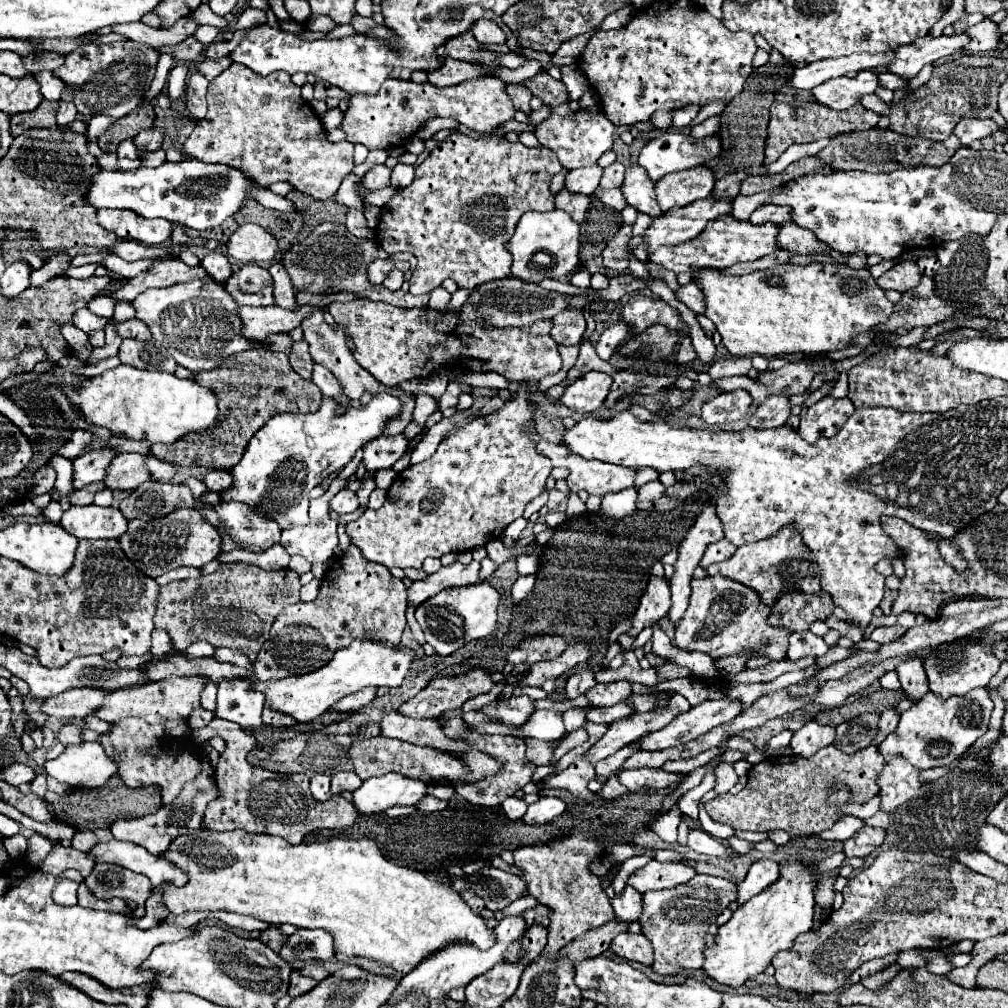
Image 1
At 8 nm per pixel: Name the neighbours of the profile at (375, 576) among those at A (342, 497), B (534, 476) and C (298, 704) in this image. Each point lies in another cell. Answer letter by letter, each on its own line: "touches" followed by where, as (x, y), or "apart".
A: apart
B: touches (367, 558)
C: touches (330, 659)

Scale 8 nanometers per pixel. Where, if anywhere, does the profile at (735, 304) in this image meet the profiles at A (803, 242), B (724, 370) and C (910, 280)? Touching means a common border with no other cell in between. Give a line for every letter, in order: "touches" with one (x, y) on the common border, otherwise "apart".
A: touches (823, 262)
B: touches (740, 356)
C: touches (880, 286)

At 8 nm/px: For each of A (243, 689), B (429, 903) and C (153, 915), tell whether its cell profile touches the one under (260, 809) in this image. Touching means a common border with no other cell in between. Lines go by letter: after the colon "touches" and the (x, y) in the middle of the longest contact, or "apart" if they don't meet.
A: touches (233, 721)
B: touches (252, 832)
C: apart

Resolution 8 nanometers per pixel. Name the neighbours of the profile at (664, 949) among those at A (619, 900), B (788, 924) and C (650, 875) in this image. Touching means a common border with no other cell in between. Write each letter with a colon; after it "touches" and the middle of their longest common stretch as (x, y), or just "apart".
A: touches (642, 907)
B: touches (704, 957)
C: touches (669, 888)

